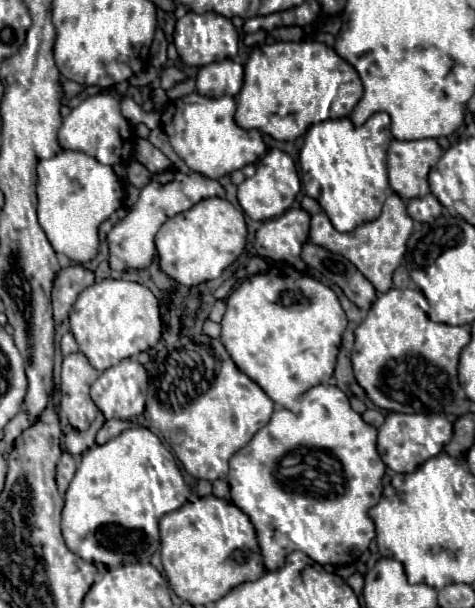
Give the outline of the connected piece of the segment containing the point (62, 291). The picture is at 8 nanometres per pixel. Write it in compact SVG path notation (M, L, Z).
M82 265L74 267L64 267L56 279L56 289L54 289L54 319L60 325L68 313L70 307L76 303L80 291L86 287L94 285L94 273L90 269L84 269Z

